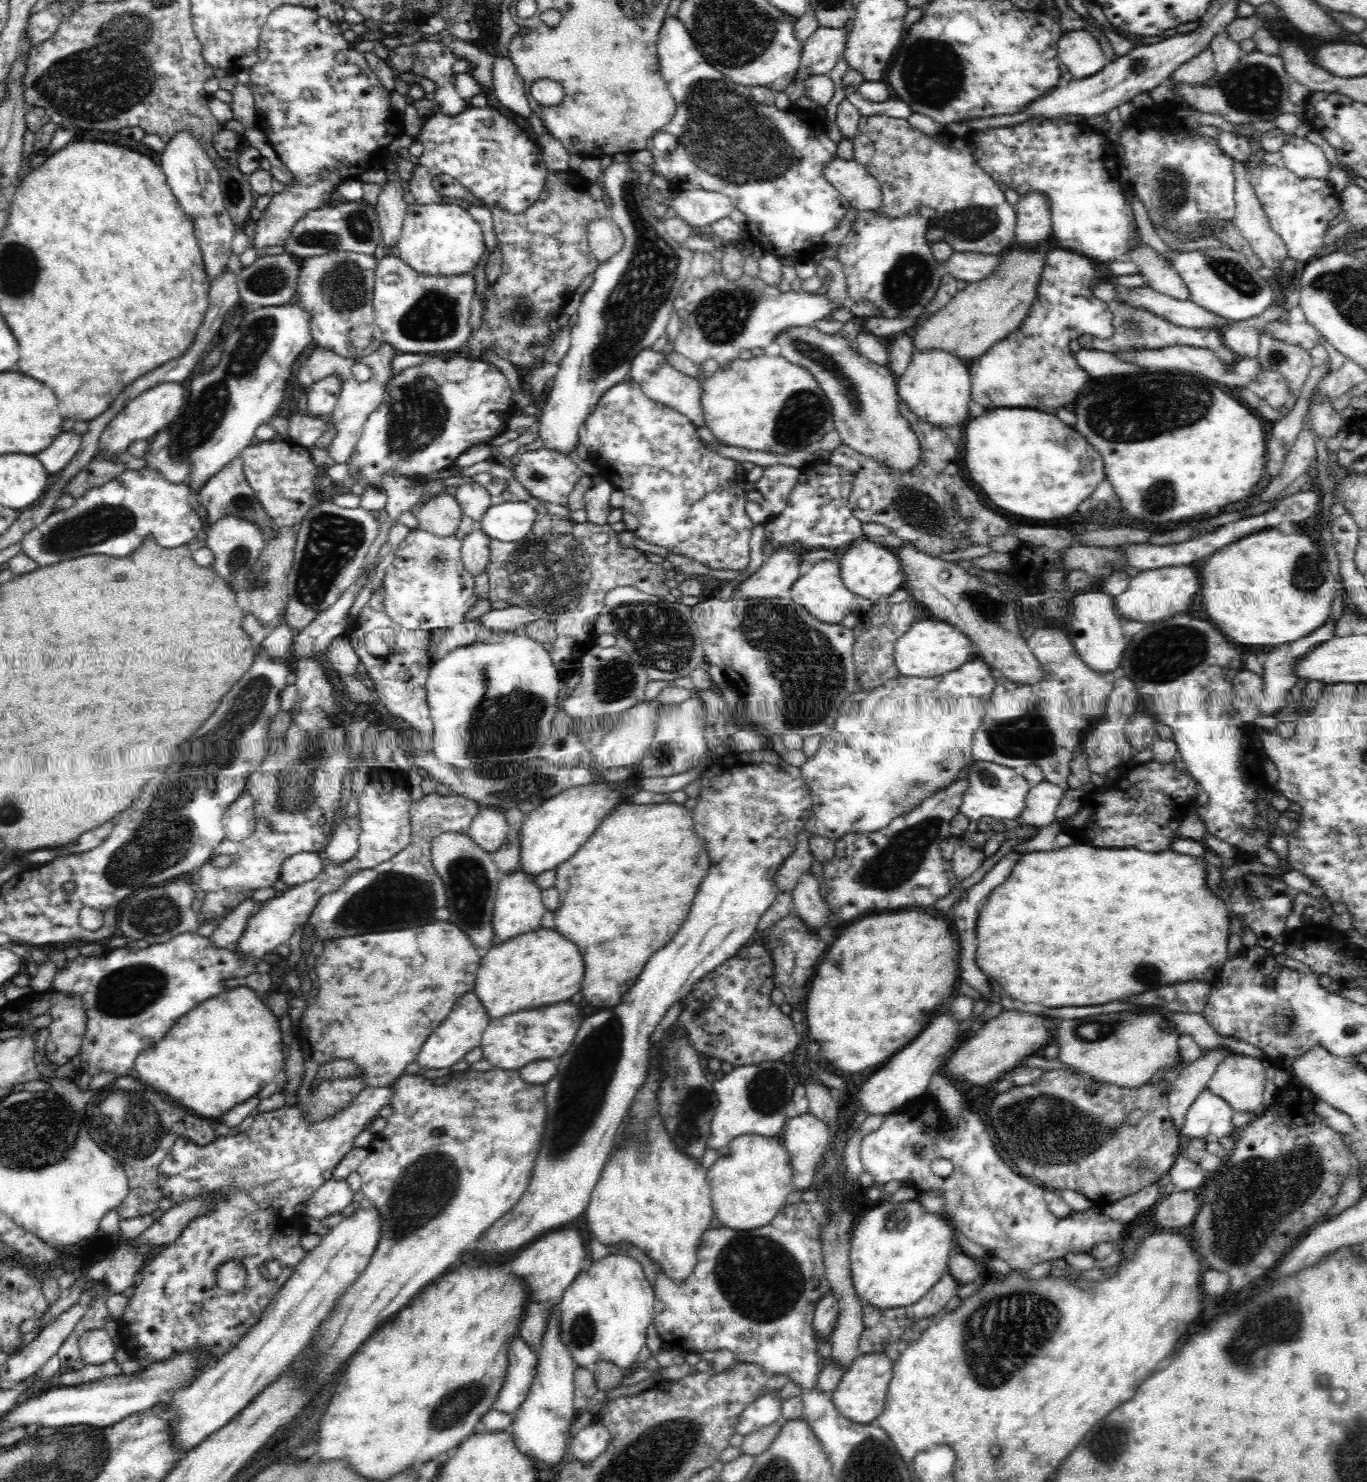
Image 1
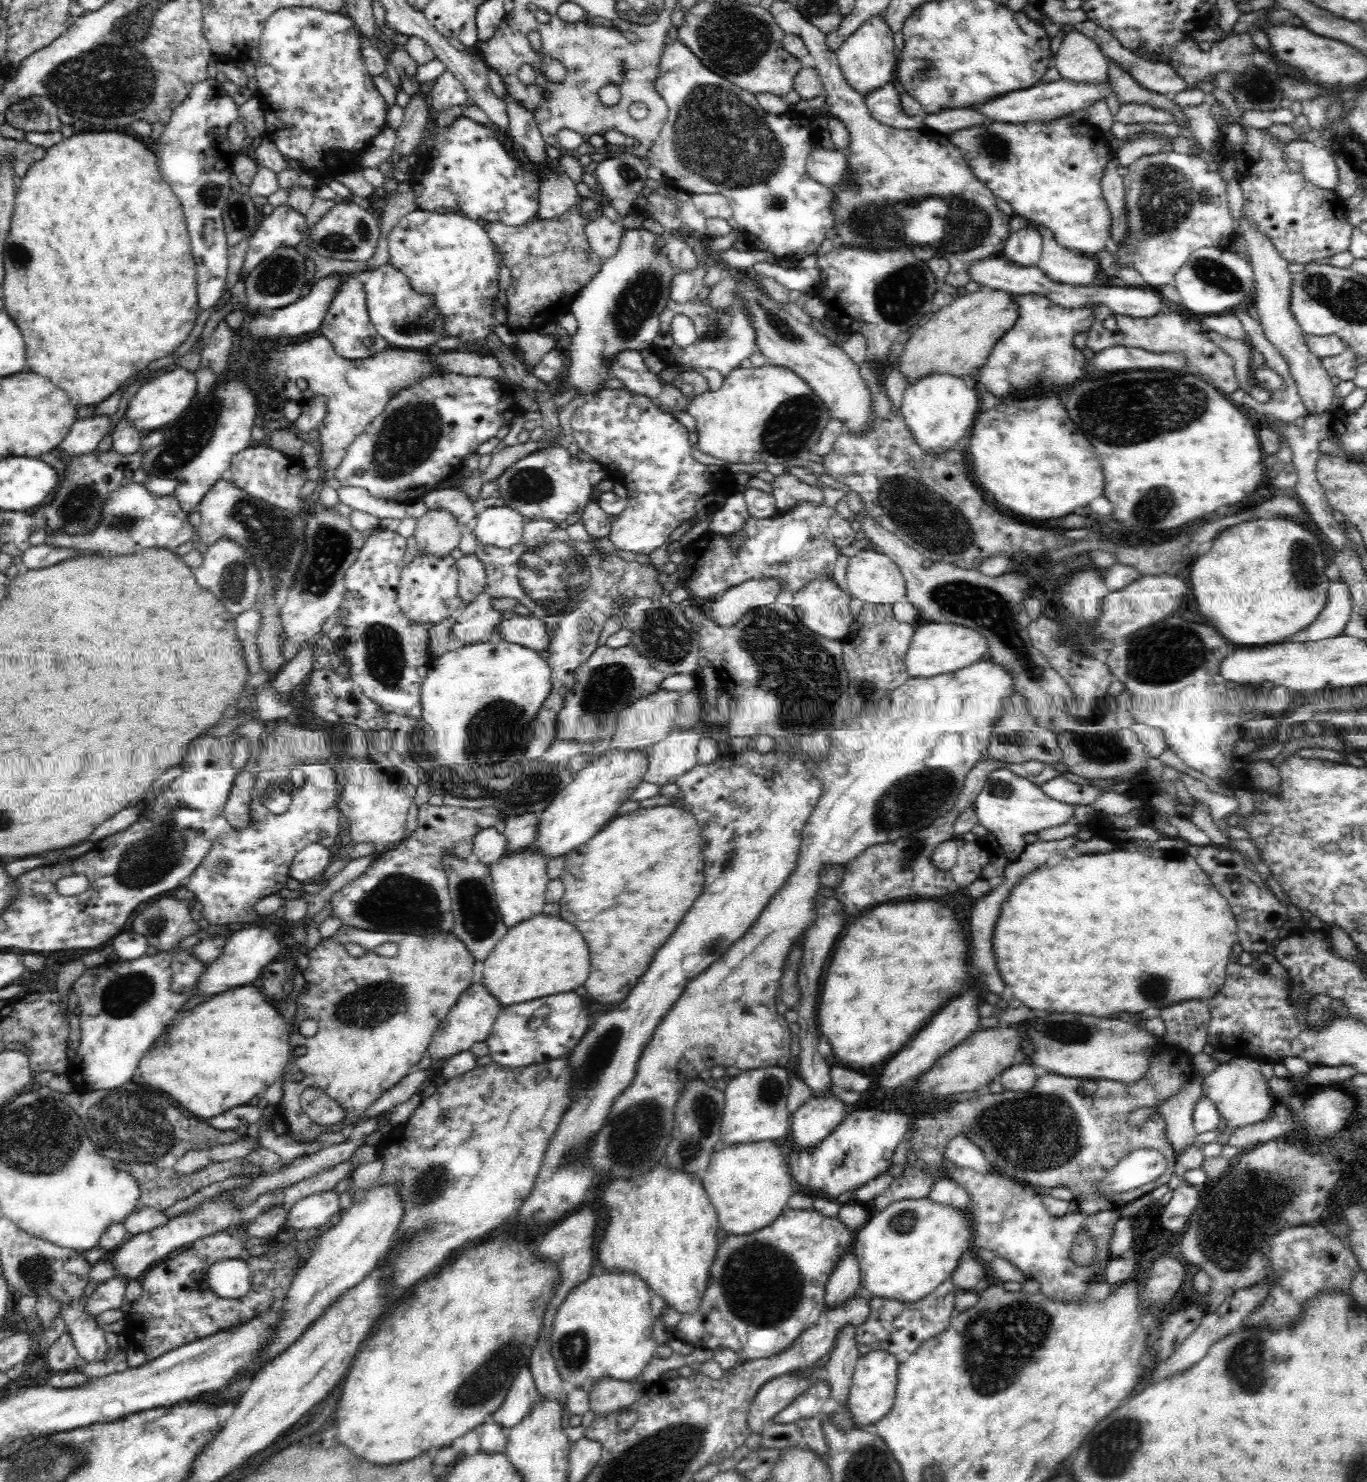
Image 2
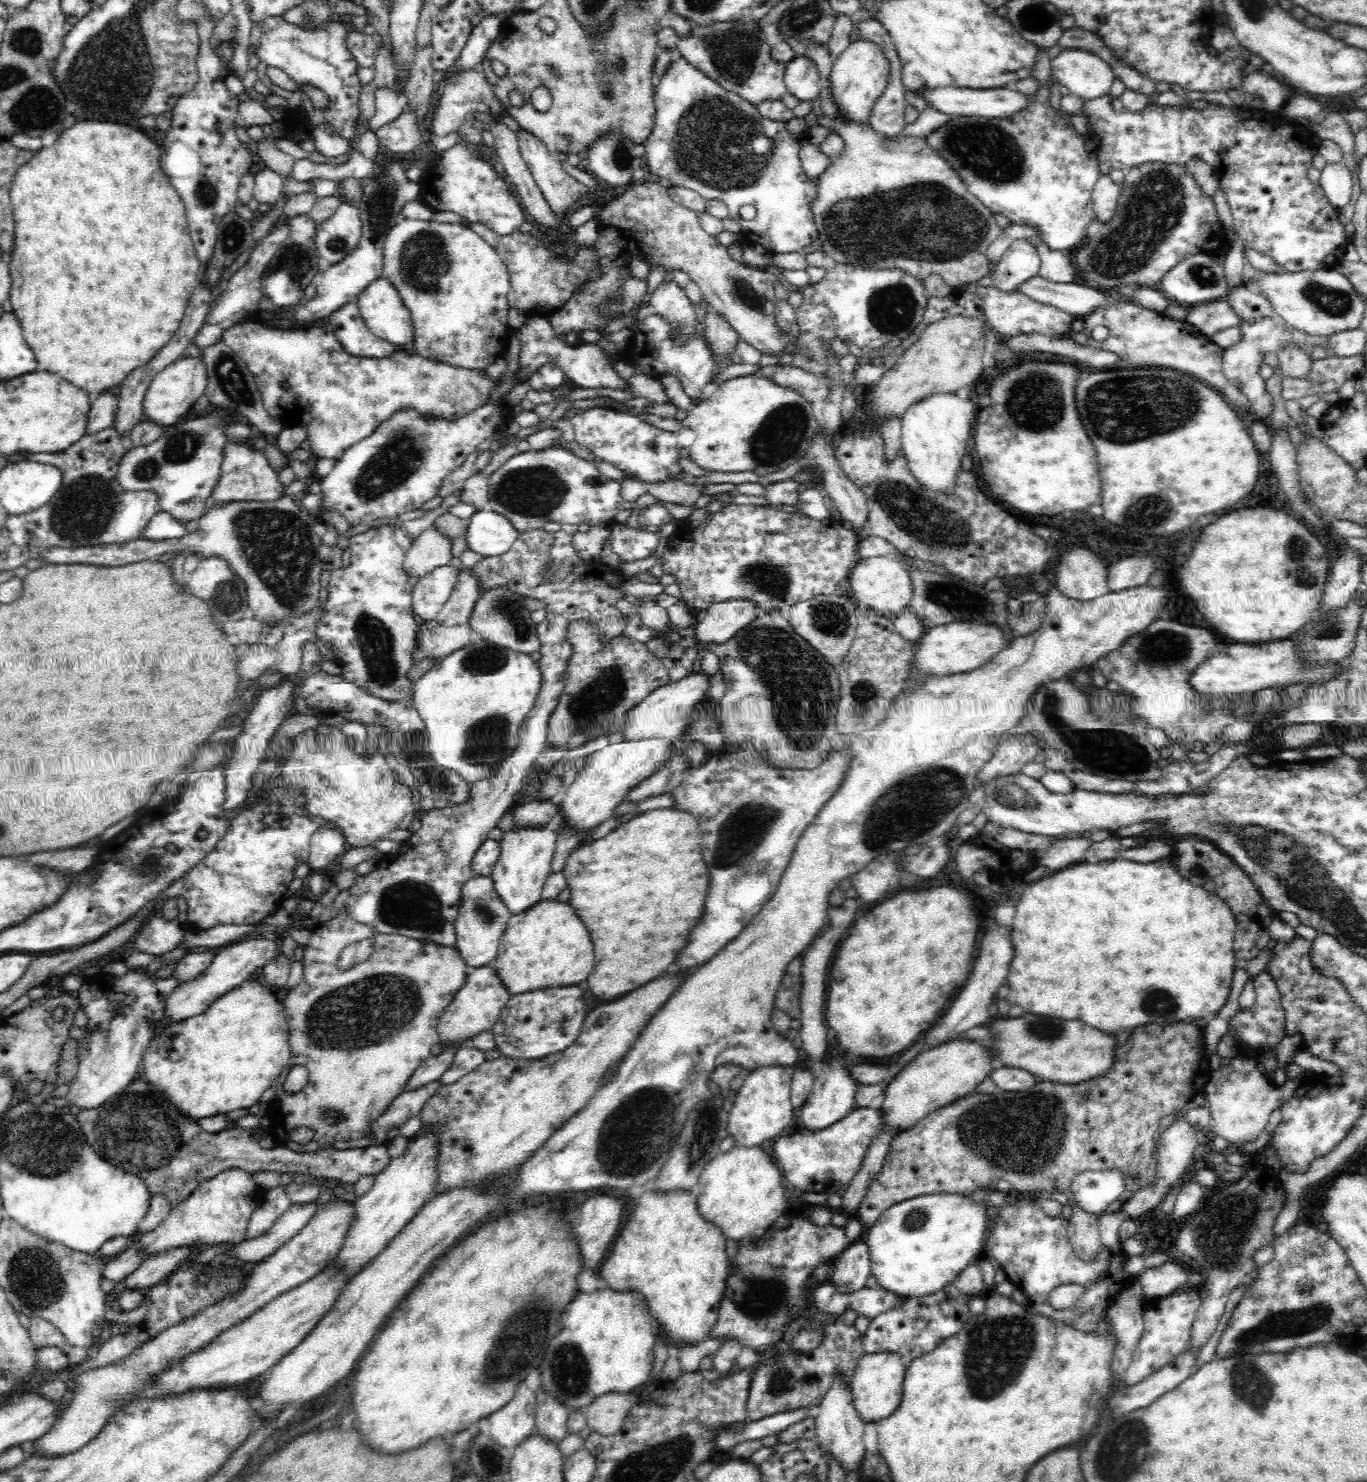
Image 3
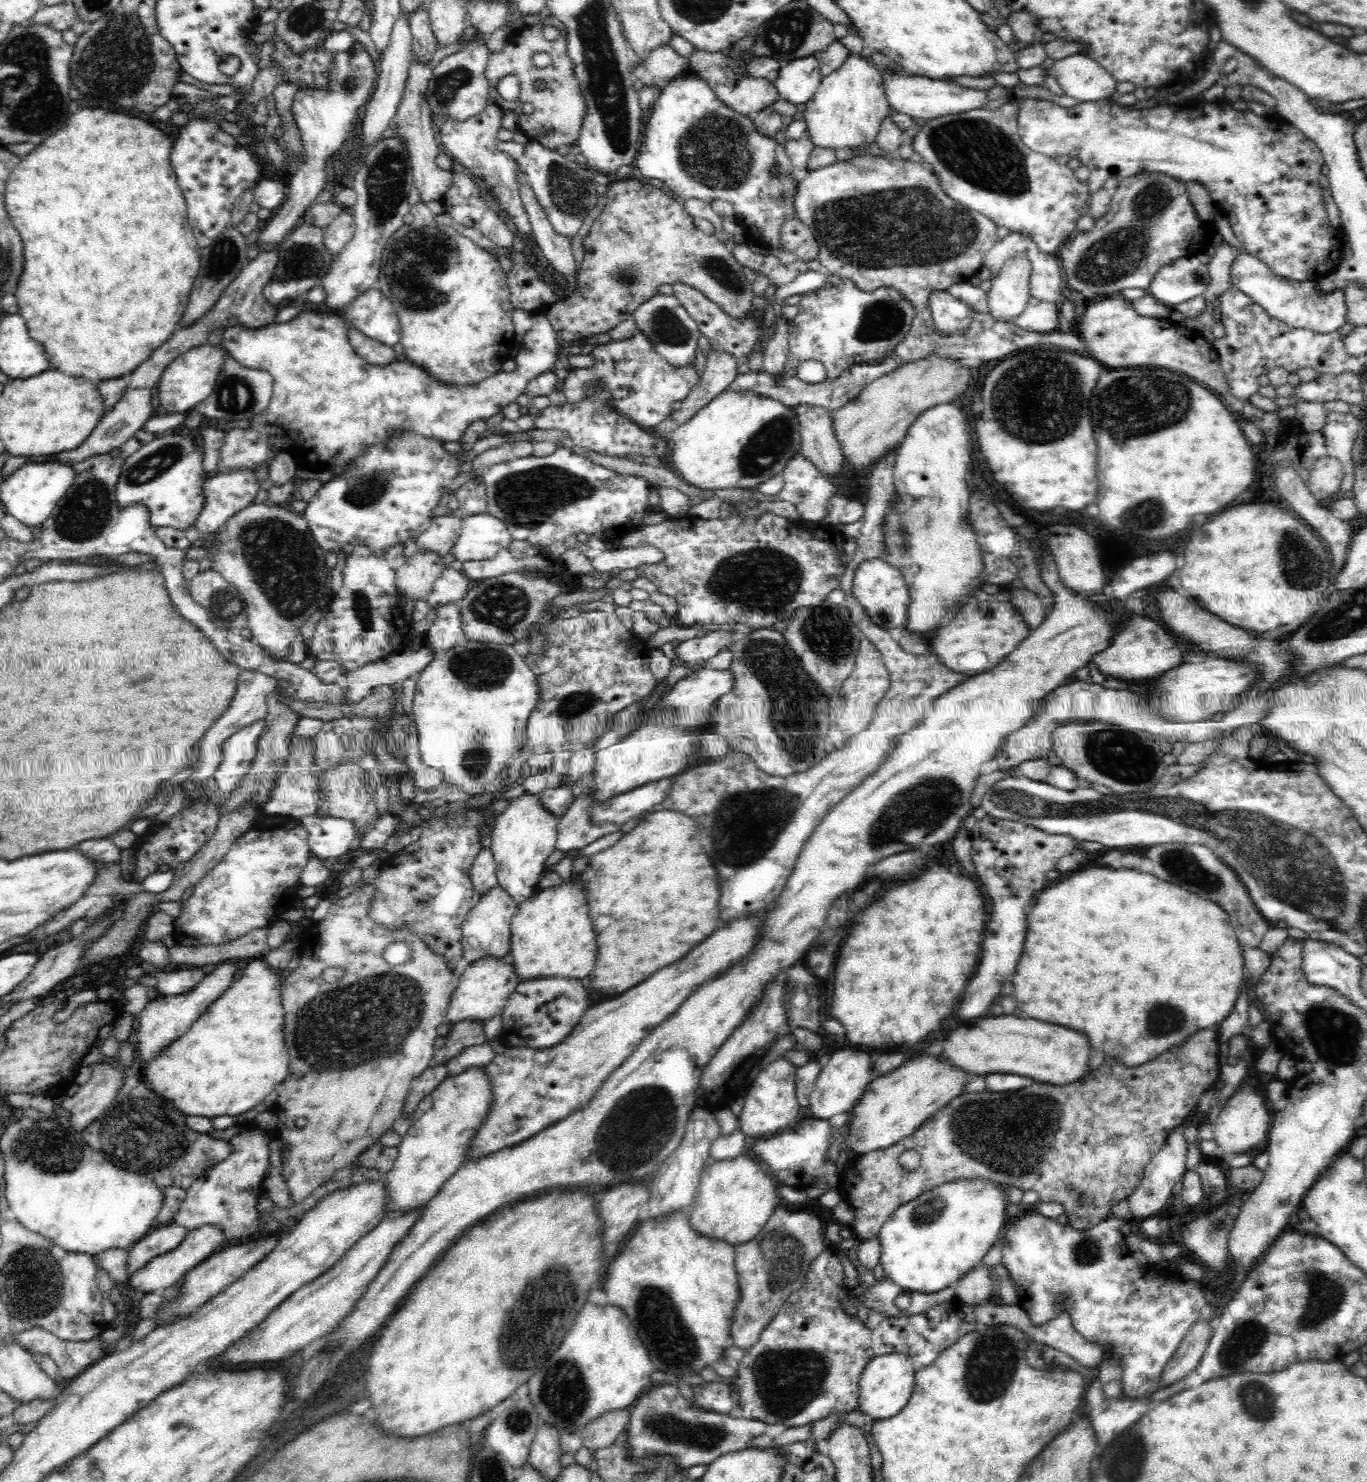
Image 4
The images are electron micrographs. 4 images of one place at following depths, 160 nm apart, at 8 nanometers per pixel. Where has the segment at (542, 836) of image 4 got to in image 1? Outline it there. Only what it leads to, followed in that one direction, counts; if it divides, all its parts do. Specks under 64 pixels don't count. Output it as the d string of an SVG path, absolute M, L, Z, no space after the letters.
M520 868L512 874L500 877L496 891L494 914L492 916L494 939L498 941L498 944L540 927L540 920L542 920L542 916L547 910L542 902L542 890L536 885L534 878L534 875L522 871Z

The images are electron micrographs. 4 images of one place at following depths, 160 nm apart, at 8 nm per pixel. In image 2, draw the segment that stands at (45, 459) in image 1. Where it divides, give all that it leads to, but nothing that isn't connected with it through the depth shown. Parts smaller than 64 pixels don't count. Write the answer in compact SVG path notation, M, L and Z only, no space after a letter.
M95 415L77 419L66 434L64 440L56 446L58 453L69 456L88 454L98 448L98 442L110 432L110 417L108 415Z

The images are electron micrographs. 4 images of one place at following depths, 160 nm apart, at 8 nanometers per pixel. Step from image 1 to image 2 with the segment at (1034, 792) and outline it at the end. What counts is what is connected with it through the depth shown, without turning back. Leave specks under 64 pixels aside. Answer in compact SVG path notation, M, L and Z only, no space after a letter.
M1058 776L1040 784L1039 788L1046 796L1058 802L1064 802L1066 804L1089 804L1091 805L1100 796L1103 790L1099 790L1094 786L1081 786L1080 784L1074 784L1065 777Z

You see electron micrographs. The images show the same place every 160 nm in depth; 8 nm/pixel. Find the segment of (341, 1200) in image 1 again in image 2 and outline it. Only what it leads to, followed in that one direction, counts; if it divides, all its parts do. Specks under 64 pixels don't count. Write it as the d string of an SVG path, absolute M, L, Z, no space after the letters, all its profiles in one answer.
M332 1190L310 1195L290 1208L283 1227L290 1227L295 1231L322 1230L328 1227L328 1222L339 1211L339 1206L338 1193Z

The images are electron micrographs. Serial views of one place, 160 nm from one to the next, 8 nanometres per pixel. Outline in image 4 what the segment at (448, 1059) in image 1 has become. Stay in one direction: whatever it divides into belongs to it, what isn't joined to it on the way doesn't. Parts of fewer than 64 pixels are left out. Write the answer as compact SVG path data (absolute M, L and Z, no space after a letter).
M482 957L471 962L458 977L456 988L447 1008L446 1022L450 1026L468 1019L486 1022L489 1018L502 1014L510 993L518 986L518 983L514 965L508 959Z

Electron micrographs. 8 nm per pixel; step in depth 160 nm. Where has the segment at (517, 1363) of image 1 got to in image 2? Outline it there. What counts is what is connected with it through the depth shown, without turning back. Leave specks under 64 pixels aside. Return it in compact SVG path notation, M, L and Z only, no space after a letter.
M528 1365L520 1367L520 1372L512 1380L512 1386L500 1408L490 1419L500 1423L506 1430L514 1428L522 1418L532 1412L532 1406L538 1402L538 1394L532 1373Z

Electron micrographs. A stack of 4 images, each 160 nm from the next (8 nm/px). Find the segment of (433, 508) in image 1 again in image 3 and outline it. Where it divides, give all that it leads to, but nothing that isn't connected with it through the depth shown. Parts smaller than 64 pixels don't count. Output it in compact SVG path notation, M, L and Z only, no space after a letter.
M433 525L411 541L411 547L405 554L403 569L408 576L422 578L434 568L448 565L453 557L450 553L451 546L452 540Z

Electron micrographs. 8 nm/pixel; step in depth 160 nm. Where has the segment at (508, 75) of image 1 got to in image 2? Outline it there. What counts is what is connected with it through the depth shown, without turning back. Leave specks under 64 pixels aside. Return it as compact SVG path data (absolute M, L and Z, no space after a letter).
M505 96L505 107L506 112L508 113L509 123L510 123L510 136L512 138L512 142L514 143L515 148L508 148L508 144L504 142L504 139L500 137L499 132L494 129L491 125L480 125L475 121L472 121L468 117L460 116L456 119L451 125L447 127L438 127L436 124L434 126L430 126L428 130L426 130L426 135L430 136L432 133L436 131L437 128L437 139L433 147L423 154L422 157L419 157L417 161L415 161L415 165L412 170L412 178L410 180L410 184L412 186L412 190L414 190L415 194L415 204L417 208L420 210L426 211L436 211L436 208L447 208L452 209L455 208L457 212L465 215L472 220L477 220L478 218L482 218L486 222L500 222L504 226L517 227L522 226L524 222L528 222L530 218L537 216L537 210L539 209L539 186L541 185L541 172L544 172L546 168L548 168L548 158L546 157L546 143L542 138L541 132L537 127L536 121L534 120L534 115L530 112L526 107L518 104L511 96Z

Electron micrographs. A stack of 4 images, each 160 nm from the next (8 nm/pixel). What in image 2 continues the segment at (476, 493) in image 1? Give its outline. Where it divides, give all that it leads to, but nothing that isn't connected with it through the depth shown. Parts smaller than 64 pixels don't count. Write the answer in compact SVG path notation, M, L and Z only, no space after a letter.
M450 486L445 489L434 489L427 492L422 498L429 510L447 510L458 518L460 528L470 527L475 521L474 501L470 501L464 491L458 491Z

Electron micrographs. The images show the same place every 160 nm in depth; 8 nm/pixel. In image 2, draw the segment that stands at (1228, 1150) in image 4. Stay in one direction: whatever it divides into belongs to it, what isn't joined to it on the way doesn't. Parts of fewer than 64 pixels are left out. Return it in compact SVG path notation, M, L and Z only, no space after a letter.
M1235 1057L1228 1062L1219 1064L1214 1071L1202 1081L1202 1096L1209 1098L1217 1106L1220 1118L1226 1120L1224 1129L1219 1130L1216 1141L1226 1146L1230 1134L1236 1128L1264 1122L1278 1100L1272 1096L1266 1078L1260 1071L1261 1060L1250 1057Z

